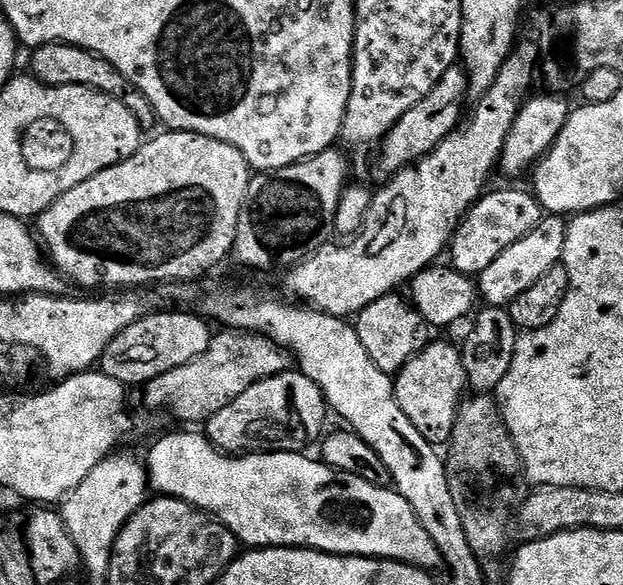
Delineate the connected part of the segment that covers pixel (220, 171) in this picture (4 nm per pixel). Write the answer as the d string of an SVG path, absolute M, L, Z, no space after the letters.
M184 130L163 133L157 133L155 136L152 136L157 136L157 138L152 138L149 142L147 139L141 145L140 150L134 152L134 156L130 156L126 160L122 160L118 164L114 164L94 176L90 176L90 180L82 180L82 184L78 184L74 188L70 188L70 192L58 196L58 200L54 200L54 204L50 204L50 208L46 208L39 214L39 241L42 243L43 249L46 251L47 257L50 259L52 265L60 271L61 275L71 285L73 282L76 286L85 286L88 289L85 291L96 292L99 291L96 290L99 286L140 288L136 286L148 286L151 282L184 284L189 280L196 280L192 278L198 277L199 274L204 274L207 270L214 269L224 257L229 257L232 254L234 236L238 228L238 216L242 212L242 204L246 200L246 192L248 191L248 185L253 175L246 156L242 156L242 152L238 148L234 148L230 144L226 144L222 140L211 138L210 136L187 134Z

